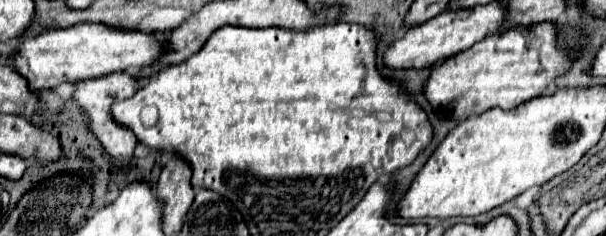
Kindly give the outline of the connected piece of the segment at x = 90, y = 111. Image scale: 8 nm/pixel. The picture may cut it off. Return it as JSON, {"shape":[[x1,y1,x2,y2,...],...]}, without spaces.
{"shape":[[111,73,111,75,103,75,103,77,97,77,97,79,87,79,87,81,77,83,77,89,73,93,77,105,89,115,93,133,101,141,103,149,109,155,113,155,115,159,119,159,119,161,131,161,133,159,133,153,135,153,135,147,139,145,139,141,135,139,135,133,129,127,119,125,111,117,111,105,115,101,125,99,125,97,131,95,131,83,137,83,137,79,131,77,129,73]]}

